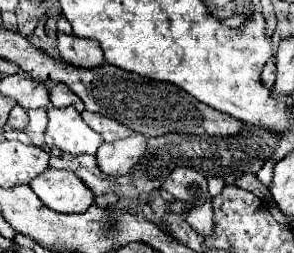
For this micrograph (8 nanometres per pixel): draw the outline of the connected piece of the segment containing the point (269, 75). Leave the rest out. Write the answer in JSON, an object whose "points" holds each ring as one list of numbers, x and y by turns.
{"points":[[271,58,271,60,265,64,265,68,263,68,263,72,261,72,261,80,263,80,263,84,265,84,267,88,273,88,273,84,275,84,275,58]]}

